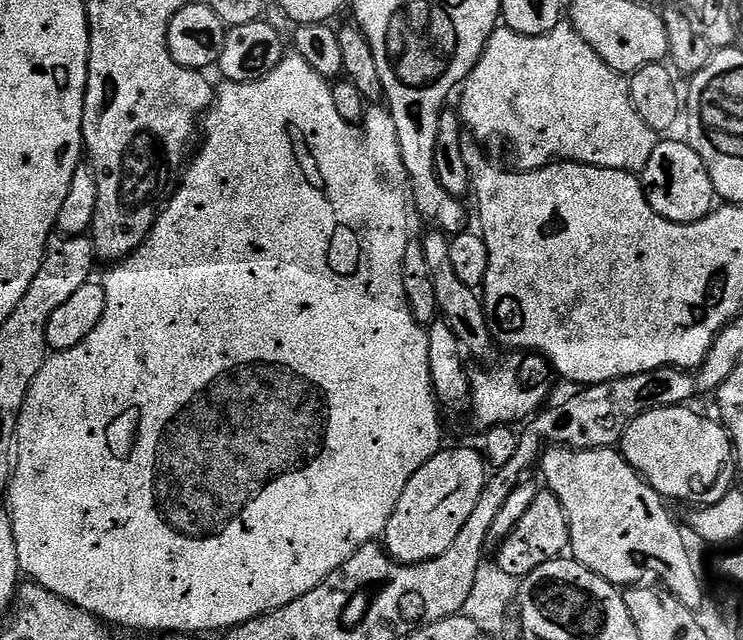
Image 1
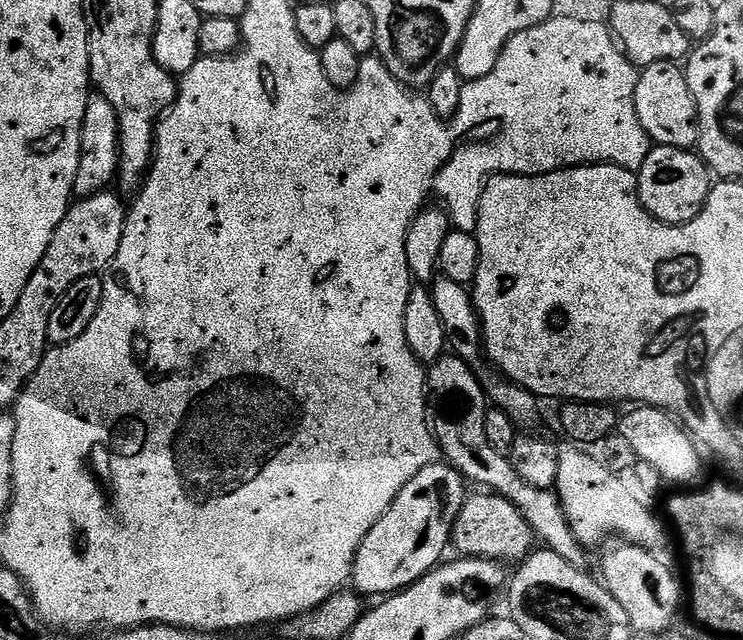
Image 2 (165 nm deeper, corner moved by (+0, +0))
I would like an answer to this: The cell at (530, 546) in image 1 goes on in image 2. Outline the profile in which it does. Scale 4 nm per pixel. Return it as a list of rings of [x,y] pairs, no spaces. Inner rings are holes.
[[[480,490],[477,493],[477,496],[469,495],[458,510],[456,521],[452,527],[451,547],[457,548],[460,551],[457,553],[461,557],[474,560],[523,561],[534,548],[530,522],[526,522],[526,518],[522,518],[518,506],[514,506],[506,498],[487,490]]]

